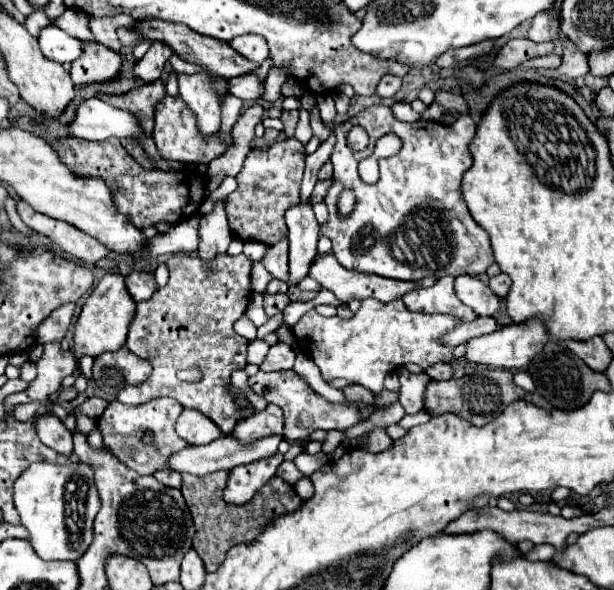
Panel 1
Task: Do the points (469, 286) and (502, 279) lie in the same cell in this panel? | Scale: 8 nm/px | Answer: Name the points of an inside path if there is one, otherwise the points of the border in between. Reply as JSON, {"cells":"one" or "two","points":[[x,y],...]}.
{"cells":"two","points":[[486,281],[488,286],[491,288],[491,291],[493,291],[495,295],[498,295],[501,299],[503,299]]}

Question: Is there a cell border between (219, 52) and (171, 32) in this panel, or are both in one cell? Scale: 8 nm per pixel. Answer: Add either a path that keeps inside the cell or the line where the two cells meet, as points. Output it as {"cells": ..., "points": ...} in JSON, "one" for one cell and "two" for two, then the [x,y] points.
{"cells":"one","points":[[212,52],[192,41],[177,37]]}

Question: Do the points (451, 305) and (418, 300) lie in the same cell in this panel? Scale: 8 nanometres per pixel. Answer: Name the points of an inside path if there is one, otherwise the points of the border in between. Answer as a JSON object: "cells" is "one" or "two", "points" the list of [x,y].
{"cells":"one","points":[[435,292]]}

